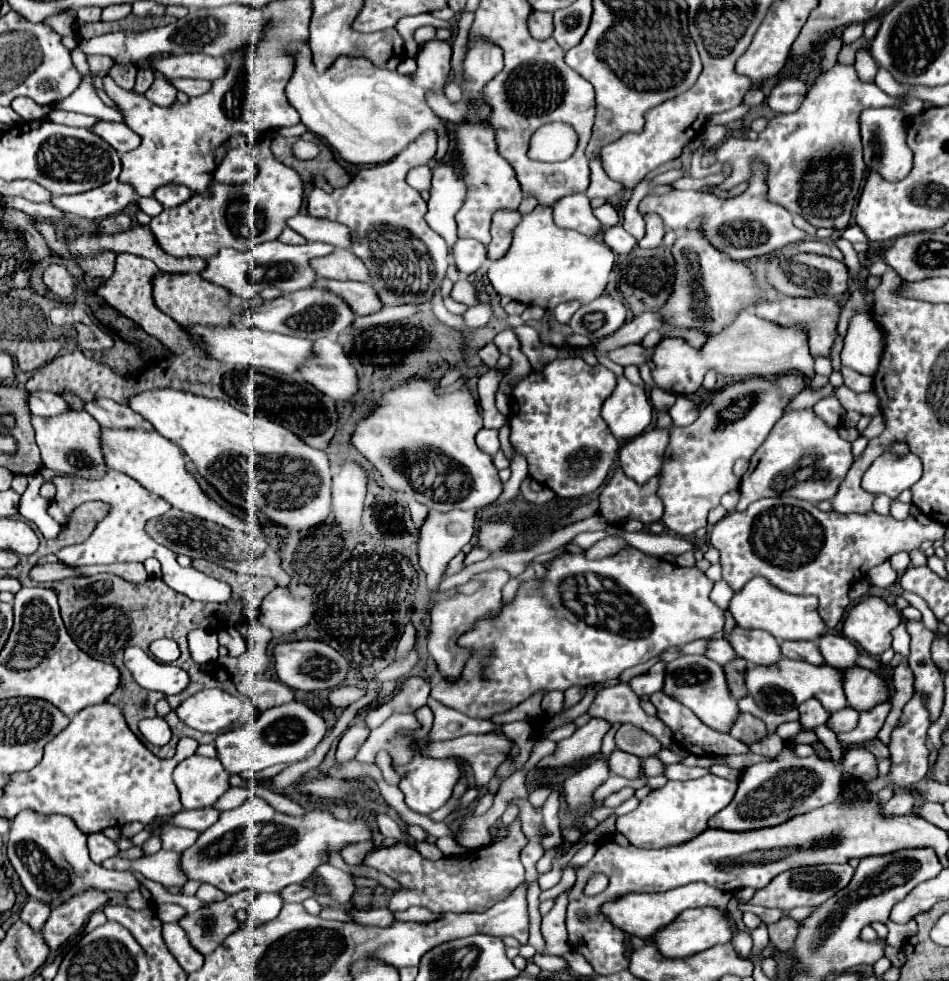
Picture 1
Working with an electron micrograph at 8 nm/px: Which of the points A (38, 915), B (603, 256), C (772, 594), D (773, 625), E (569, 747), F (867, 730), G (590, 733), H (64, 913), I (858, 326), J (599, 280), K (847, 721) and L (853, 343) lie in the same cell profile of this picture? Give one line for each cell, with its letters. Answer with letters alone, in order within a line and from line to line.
A
B J
C D
E G
F
H
I L
K

